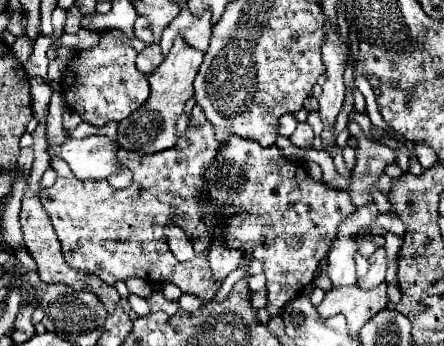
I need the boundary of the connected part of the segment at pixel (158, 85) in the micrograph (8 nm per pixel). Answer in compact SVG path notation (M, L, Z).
M175 39L169 55L163 63L149 75L151 95L141 105L141 109L133 111L127 119L117 123L117 143L119 145L133 145L135 153L153 155L157 151L171 149L177 143L175 137L175 121L183 113L185 103L193 97L193 79L201 65L205 53L193 51L193 47L185 45L183 39Z

